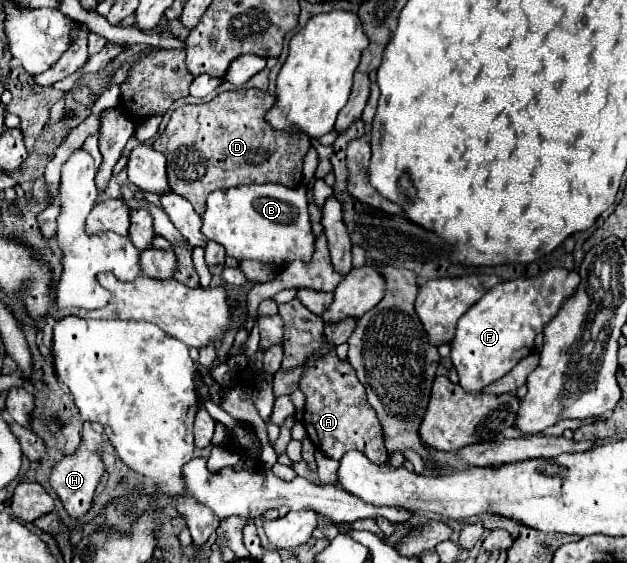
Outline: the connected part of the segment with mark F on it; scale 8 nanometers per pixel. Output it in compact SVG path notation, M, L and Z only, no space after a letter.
M555 267L537 277L519 277L489 289L459 319L453 341L449 343L451 363L459 375L459 385L469 393L477 393L509 373L523 357L531 355L535 335L559 313L561 305L575 293L577 285L579 275L575 271Z

